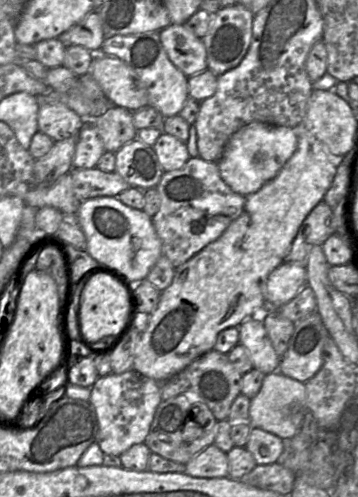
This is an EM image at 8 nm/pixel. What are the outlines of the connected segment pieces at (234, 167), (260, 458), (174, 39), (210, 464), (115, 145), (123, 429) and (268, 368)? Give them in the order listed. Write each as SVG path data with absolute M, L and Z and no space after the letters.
M252 122L235 132L228 140L217 162L223 181L236 193L247 196L272 180L292 157L298 145L298 130Z
M253 428L246 446L257 465L277 463L284 450L284 440L260 428Z
M170 24L159 32L170 61L188 78L208 69L205 45L183 24Z
M214 443L206 447L186 465L185 472L197 478L229 477L227 453Z
M111 106L93 121L106 151L116 153L122 146L137 138L133 112Z
M133 369L121 374L99 376L91 387L89 401L98 420L96 442L104 454L120 456L135 444L144 443L158 405L161 403L161 383Z
M248 319L238 328L239 343L246 348L253 368L265 375L278 371L281 358L275 352L263 322L260 319Z

